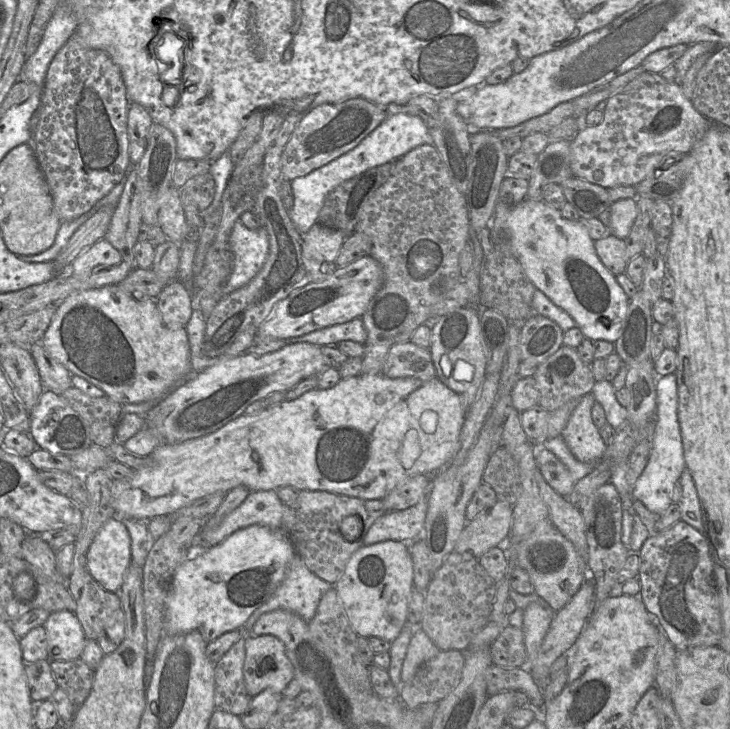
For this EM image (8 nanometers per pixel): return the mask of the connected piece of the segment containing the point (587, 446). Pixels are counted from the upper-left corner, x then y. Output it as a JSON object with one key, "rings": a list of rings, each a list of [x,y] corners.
{"rings":[[[592,393],[582,396],[560,434],[573,456],[585,463],[602,460],[607,450],[607,445],[592,420],[594,403]]]}

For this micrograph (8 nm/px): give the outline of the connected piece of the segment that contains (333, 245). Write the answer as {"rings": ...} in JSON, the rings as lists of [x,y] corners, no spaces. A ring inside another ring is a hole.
{"rings":[[[315,223],[302,235],[302,255],[318,262],[335,262],[346,236],[339,230]]]}

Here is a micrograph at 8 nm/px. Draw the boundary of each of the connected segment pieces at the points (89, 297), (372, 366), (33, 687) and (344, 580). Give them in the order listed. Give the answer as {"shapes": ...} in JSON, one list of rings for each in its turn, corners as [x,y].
{"shapes":[[[[107,285],[100,288],[79,290],[72,292],[68,297],[57,304],[56,312],[41,340],[45,350],[60,364],[66,367],[72,375],[77,375],[92,383],[105,392],[105,395],[120,404],[134,404],[146,401],[160,400],[171,387],[191,371],[191,351],[185,327],[170,327],[162,319],[154,298],[136,298],[124,291],[119,285]]],[[[433,144],[420,145],[389,163],[393,163],[390,176],[364,203],[354,229],[354,233],[364,233],[370,237],[372,248],[369,256],[378,261],[384,272],[381,288],[360,317],[367,332],[361,373],[367,375],[382,373],[389,349],[395,344],[409,341],[421,324],[430,323],[432,308],[462,281],[459,255],[469,236],[465,197],[452,183]]],[[[39,660],[25,665],[30,697],[35,705],[49,699],[57,689],[50,660]]],[[[386,540],[364,545],[348,561],[335,589],[359,637],[378,637],[393,642],[401,633],[408,615],[409,598],[414,588],[410,545]]]]}

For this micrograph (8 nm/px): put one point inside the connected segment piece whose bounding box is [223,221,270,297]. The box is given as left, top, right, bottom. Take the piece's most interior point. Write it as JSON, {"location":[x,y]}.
{"location":[250,247]}

